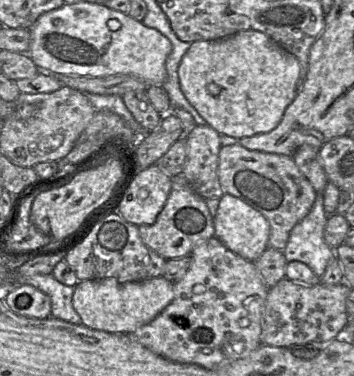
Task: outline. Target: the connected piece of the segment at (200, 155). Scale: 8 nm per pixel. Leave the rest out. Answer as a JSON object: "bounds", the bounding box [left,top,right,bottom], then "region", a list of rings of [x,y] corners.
{"bounds":[181,125,224,199],"region":[[[196,125],[183,138],[186,158],[181,175],[203,199],[220,199],[224,194],[218,178],[220,134],[209,125]]]}

